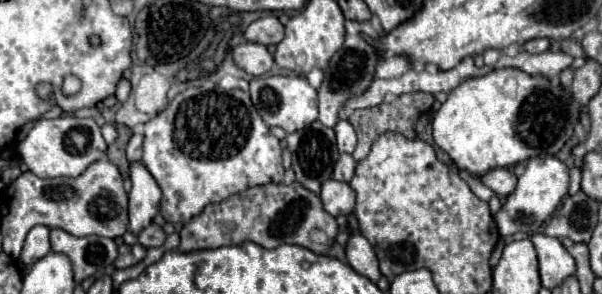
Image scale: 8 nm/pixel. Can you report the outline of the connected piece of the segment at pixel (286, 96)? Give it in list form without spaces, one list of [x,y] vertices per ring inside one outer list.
[[[254,77],[250,81],[250,95],[256,111],[268,127],[282,127],[286,133],[294,133],[316,121],[318,117],[318,93],[302,77]]]

